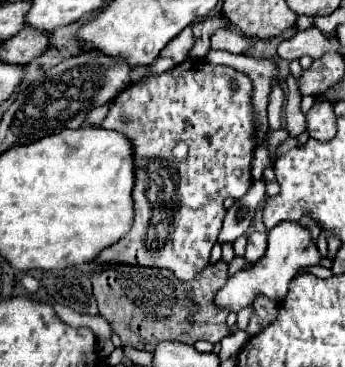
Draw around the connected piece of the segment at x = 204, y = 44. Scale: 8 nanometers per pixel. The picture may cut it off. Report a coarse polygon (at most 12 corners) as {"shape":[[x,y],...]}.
{"shape":[[223,16],[195,22],[195,46],[189,58],[205,58],[209,38],[217,28],[227,28]]}

